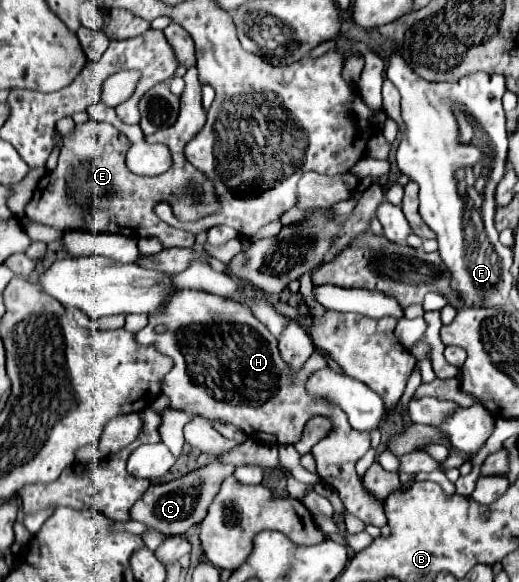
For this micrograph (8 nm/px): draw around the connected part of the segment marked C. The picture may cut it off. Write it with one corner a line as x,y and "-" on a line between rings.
217,460
177,478
165,484
151,484
147,492
137,500
137,504
131,508
131,520
143,522
147,528
155,528
165,534
181,534
189,526
201,524
207,516
207,508
213,502
213,498
219,492
221,482
235,472
233,464
221,464

